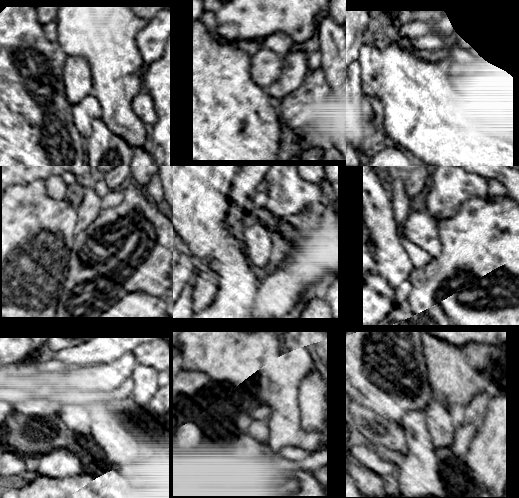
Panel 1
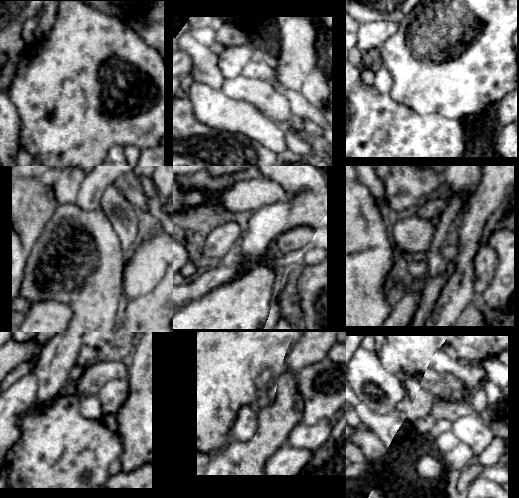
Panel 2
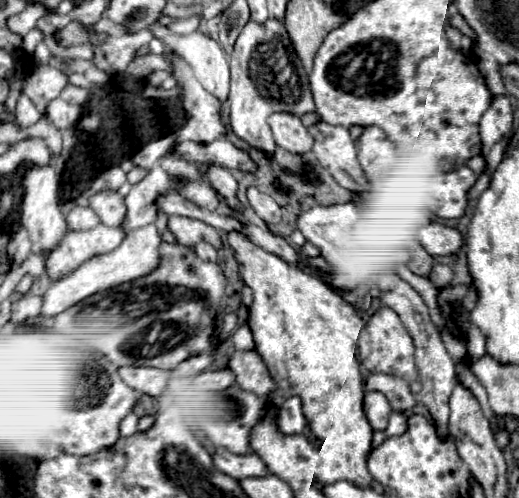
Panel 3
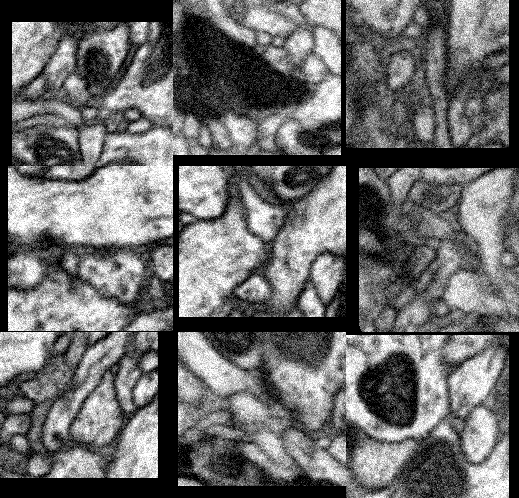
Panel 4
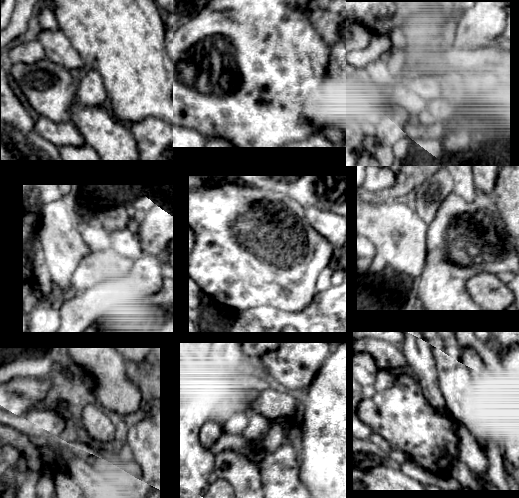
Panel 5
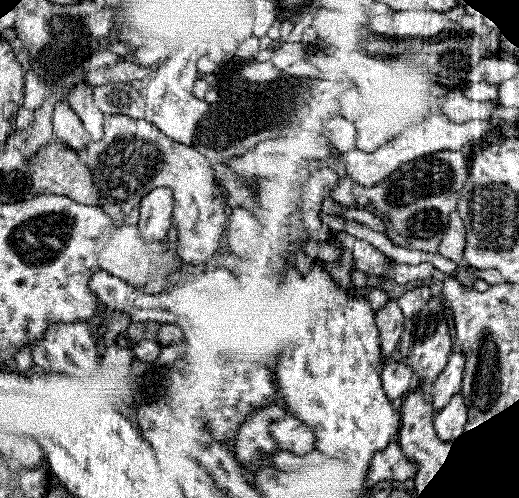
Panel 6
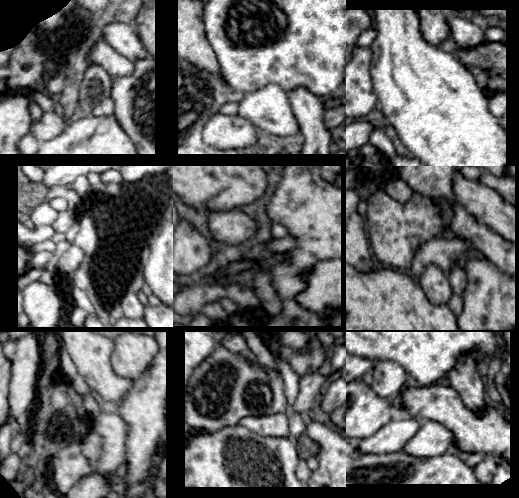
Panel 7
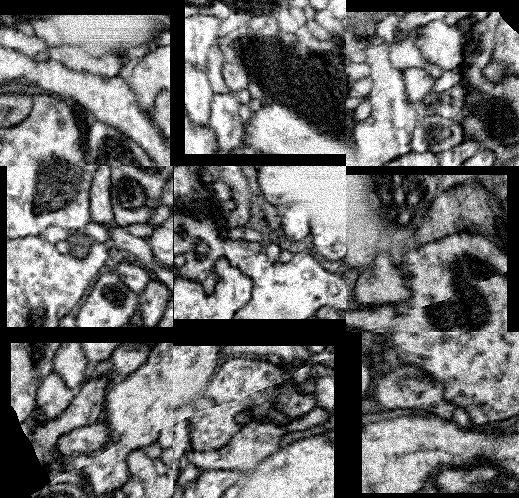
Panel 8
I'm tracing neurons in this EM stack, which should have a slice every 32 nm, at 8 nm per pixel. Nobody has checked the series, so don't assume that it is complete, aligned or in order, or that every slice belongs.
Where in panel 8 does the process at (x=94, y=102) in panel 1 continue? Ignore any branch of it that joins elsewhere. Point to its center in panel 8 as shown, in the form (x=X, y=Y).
(x=69, y=364)

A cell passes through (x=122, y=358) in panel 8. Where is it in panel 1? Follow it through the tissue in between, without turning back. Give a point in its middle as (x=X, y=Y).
(x=141, y=107)

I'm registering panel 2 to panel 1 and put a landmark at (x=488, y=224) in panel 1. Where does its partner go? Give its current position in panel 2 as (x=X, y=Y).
(x=57, y=133)

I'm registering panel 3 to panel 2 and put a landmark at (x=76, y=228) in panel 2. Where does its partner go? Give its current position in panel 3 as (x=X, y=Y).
(x=267, y=38)

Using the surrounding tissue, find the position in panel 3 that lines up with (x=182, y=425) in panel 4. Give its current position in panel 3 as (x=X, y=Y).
(x=36, y=243)

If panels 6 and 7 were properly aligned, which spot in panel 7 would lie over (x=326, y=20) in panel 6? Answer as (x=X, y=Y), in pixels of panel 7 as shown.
(x=34, y=290)

